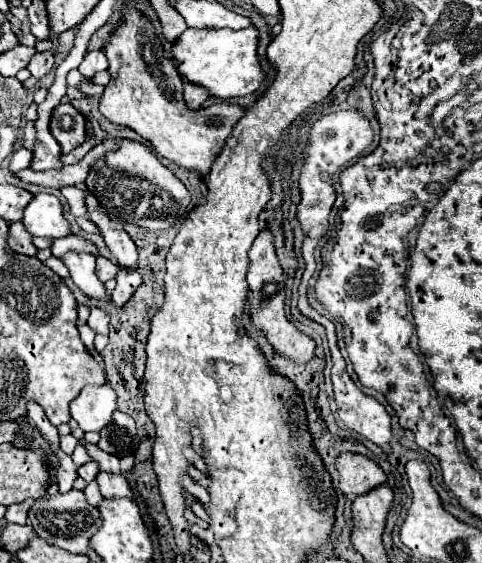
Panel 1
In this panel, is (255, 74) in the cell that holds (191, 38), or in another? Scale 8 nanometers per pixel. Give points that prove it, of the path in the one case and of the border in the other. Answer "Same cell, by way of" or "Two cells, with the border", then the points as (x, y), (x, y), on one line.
Same cell, by way of (210, 57)

